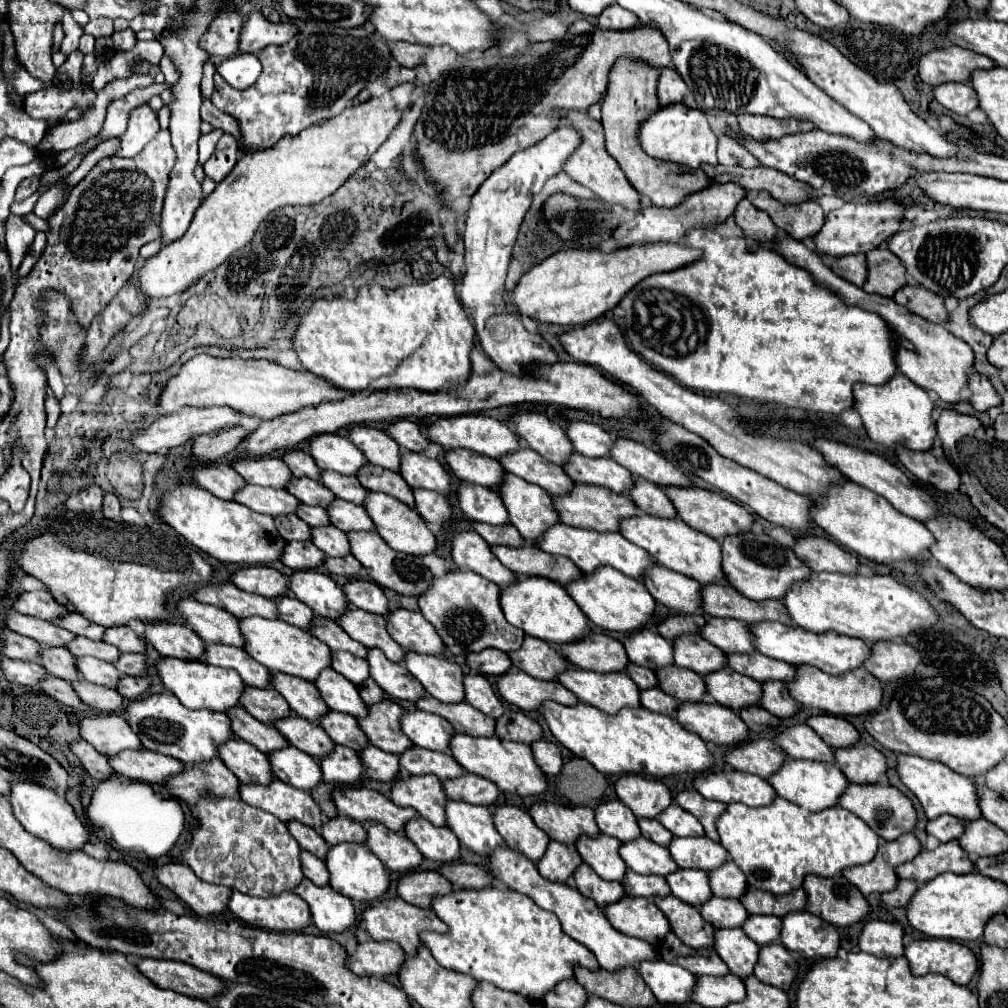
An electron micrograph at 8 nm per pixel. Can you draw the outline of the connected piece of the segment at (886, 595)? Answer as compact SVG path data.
M811 573L807 581L799 581L787 589L781 599L791 619L813 633L837 631L867 643L905 637L921 627L933 625L937 613L933 607L907 585L889 575L843 575L843 573Z

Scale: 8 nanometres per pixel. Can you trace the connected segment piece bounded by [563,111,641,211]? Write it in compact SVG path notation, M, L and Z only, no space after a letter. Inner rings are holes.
M567 111L563 113L563 121L569 123L571 127L575 127L581 135L583 141L577 147L577 151L567 159L563 171L577 181L579 185L591 189L599 199L603 199L609 207L613 205L621 205L623 209L631 209L631 211L639 211L641 209L641 195L633 189L633 185L627 181L625 173L621 171L621 167L617 165L617 161L607 153L605 149L605 137L603 137L603 125L595 119L591 119L585 111Z

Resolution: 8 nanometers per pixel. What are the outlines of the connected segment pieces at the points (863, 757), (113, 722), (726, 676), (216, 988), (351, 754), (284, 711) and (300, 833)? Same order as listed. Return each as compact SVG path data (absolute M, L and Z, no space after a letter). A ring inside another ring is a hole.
M857 743L855 747L835 749L835 763L851 783L869 785L877 783L885 775L887 763L881 751L867 743Z
M91 715L79 721L81 737L103 755L117 755L123 749L141 749L139 737L119 715Z
M723 667L703 677L707 695L719 705L725 705L733 711L739 711L749 705L757 705L761 699L761 683L751 677L735 673L731 667Z
M141 959L135 967L157 987L171 989L195 999L213 999L217 993L223 991L225 985L219 977L213 977L181 961Z
M337 745L327 757L319 759L323 781L333 785L355 785L363 777L363 765L353 749Z
M245 687L239 703L253 717L257 717L263 723L271 723L271 721L277 721L277 719L283 719L283 717L291 715L291 709L289 709L287 701L273 687L267 687L267 689Z
M289 821L289 823L287 823L287 829L289 829L289 833L295 837L295 841L299 843L301 849L311 851L311 853L317 855L319 859L325 859L329 845L323 841L323 837L321 837L313 827L303 825L301 821Z

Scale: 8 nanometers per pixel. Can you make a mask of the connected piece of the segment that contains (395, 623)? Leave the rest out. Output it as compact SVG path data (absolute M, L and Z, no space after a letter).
M403 607L391 609L385 615L389 635L405 649L425 655L443 655L443 641L431 627L431 623L419 611L407 611Z

